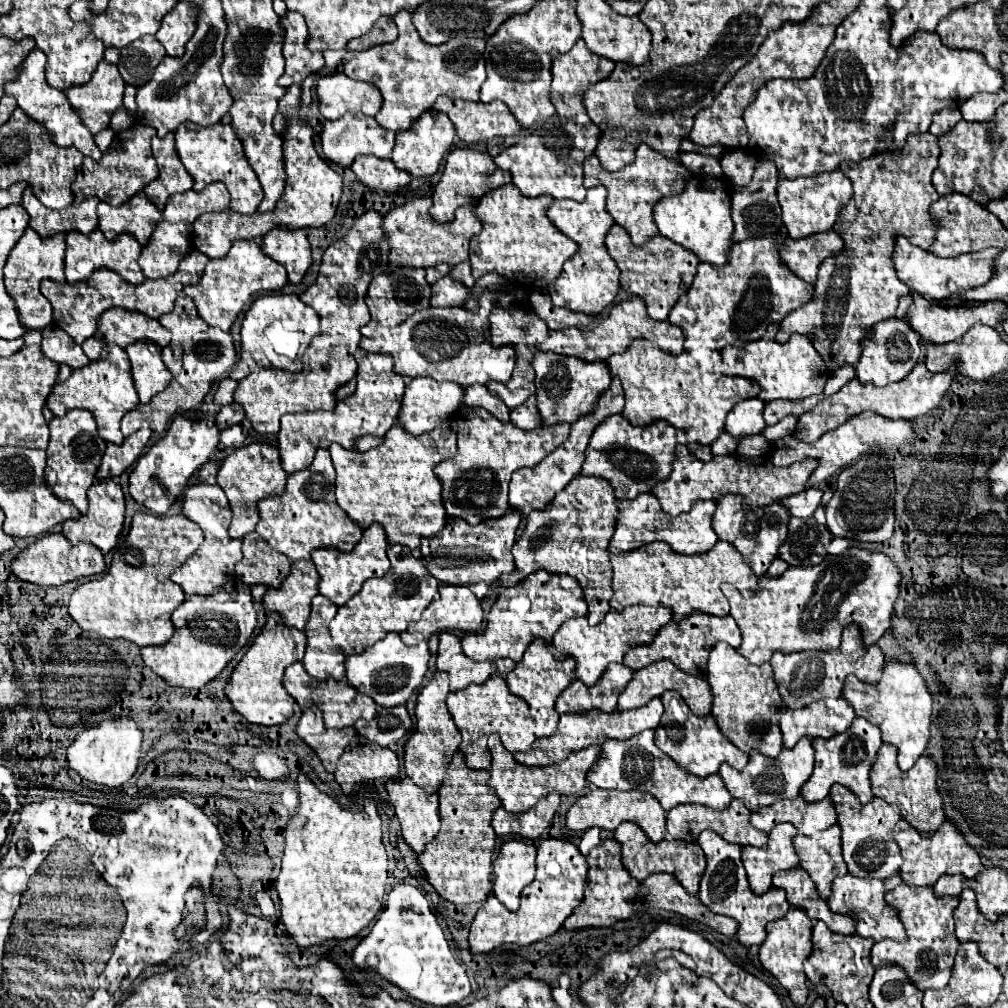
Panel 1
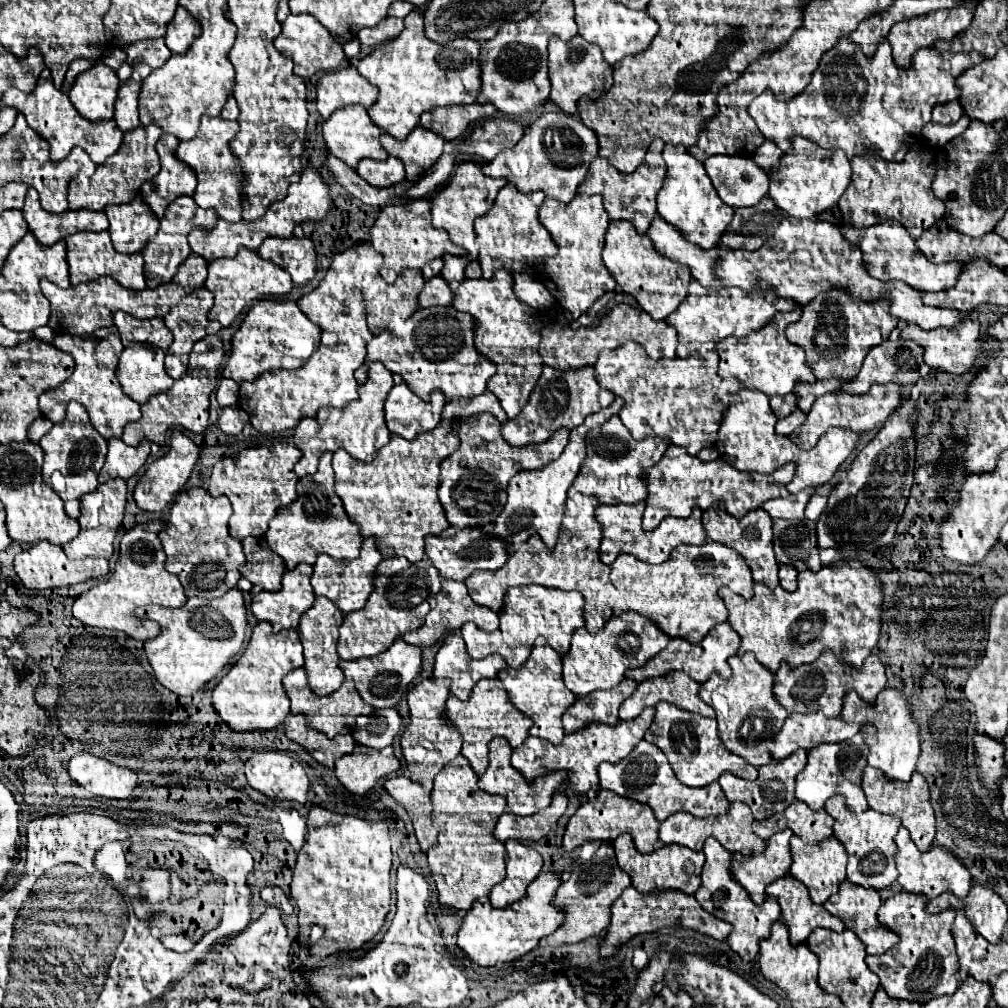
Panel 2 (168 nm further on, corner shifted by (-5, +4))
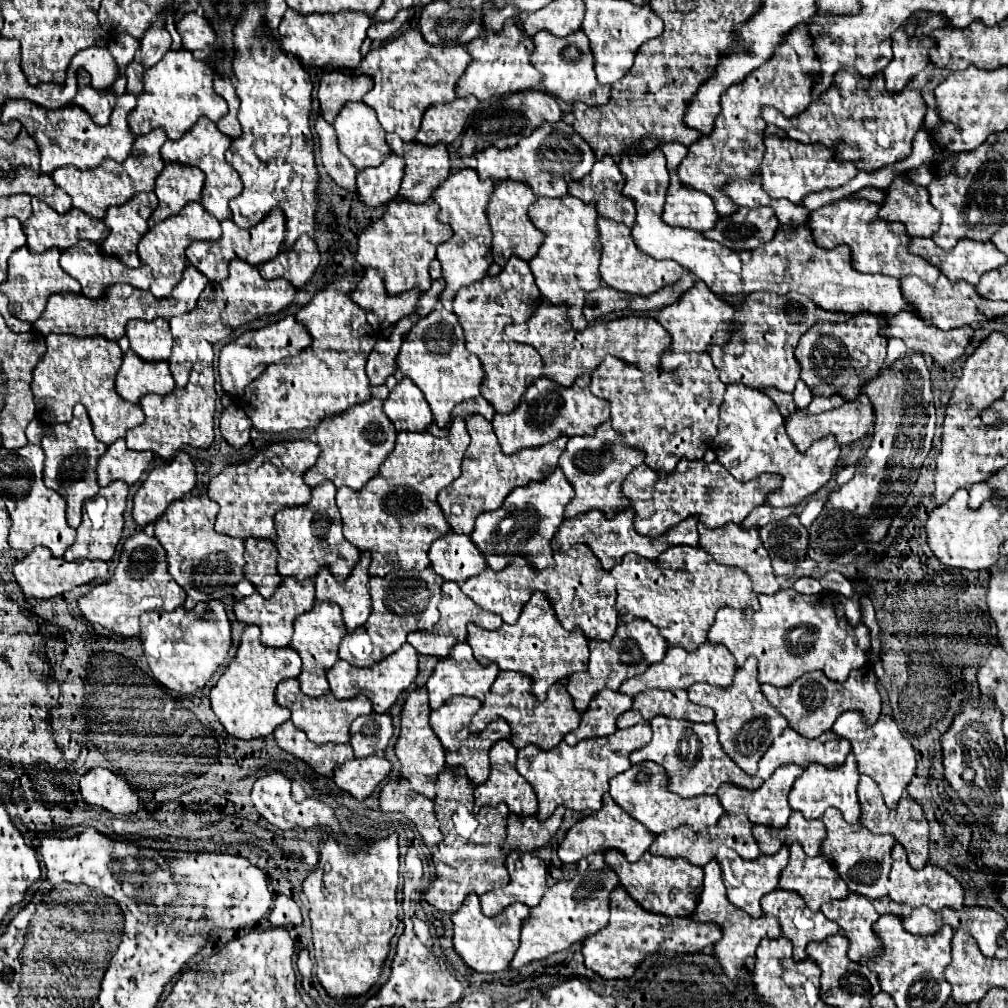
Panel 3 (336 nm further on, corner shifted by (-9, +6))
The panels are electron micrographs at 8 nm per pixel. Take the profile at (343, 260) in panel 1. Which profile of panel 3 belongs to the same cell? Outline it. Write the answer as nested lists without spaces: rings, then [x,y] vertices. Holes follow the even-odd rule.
[[[345,274],[317,292],[313,300],[295,314],[297,322],[307,326],[313,342],[299,356],[269,364],[265,374],[247,386],[241,408],[251,418],[255,430],[285,432],[291,428],[315,428],[323,418],[343,414],[349,406],[367,402],[371,384],[365,374],[365,362],[377,338],[365,318],[365,310],[349,298],[349,290],[355,284],[357,274]]]

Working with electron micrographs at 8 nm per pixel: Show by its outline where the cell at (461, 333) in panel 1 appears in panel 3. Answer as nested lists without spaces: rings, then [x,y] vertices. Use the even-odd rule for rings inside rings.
[[[445,308],[431,312],[425,318],[425,330],[411,330],[403,344],[407,346],[397,356],[397,368],[423,392],[431,406],[435,424],[445,428],[451,422],[451,410],[455,404],[481,394],[481,382],[485,376],[481,362],[465,348],[463,330],[457,316]],[[419,344],[425,344],[427,348],[419,348]]]

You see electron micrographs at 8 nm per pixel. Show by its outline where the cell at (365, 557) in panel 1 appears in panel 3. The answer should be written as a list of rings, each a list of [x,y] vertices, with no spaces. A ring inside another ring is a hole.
[[[363,552],[359,564],[353,568],[351,576],[345,582],[337,582],[329,568],[321,568],[315,584],[315,600],[317,602],[335,602],[341,606],[341,614],[347,626],[347,632],[363,626],[371,614],[371,596],[369,596],[369,568],[371,556]]]

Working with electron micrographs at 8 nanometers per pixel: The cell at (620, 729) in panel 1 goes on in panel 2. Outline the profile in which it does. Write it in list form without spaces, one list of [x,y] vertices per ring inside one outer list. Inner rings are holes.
[[[645,708],[637,718],[627,720],[627,722],[617,722],[613,726],[609,724],[593,724],[593,728],[585,728],[585,732],[573,732],[573,734],[565,734],[561,744],[549,744],[547,740],[541,738],[533,738],[529,736],[519,748],[513,750],[511,756],[511,764],[527,778],[533,780],[535,776],[553,772],[553,770],[567,770],[569,774],[569,788],[577,794],[585,794],[589,792],[597,782],[597,766],[601,762],[619,762],[623,760],[633,748],[635,744],[645,736],[645,732],[649,730],[649,724],[653,722],[653,712],[655,708]]]

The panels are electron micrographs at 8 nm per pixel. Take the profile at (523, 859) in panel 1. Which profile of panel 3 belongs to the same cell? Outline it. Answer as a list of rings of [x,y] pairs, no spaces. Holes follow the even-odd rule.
[[[517,850],[507,854],[507,870],[509,870],[509,884],[499,888],[499,890],[491,890],[487,894],[483,894],[481,900],[481,912],[485,916],[497,916],[501,914],[501,910],[505,910],[507,906],[521,902],[529,908],[537,906],[543,898],[545,892],[545,864],[535,856],[535,854],[521,854]]]

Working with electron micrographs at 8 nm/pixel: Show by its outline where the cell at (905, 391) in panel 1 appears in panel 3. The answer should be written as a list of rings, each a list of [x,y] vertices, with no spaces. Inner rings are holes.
[[[861,394],[857,400],[845,402],[843,406],[833,408],[833,410],[823,412],[823,414],[807,414],[803,410],[795,410],[789,418],[785,418],[785,428],[787,428],[787,434],[789,434],[791,442],[795,444],[795,448],[799,452],[805,452],[815,440],[819,440],[823,436],[835,436],[837,444],[841,444],[841,446],[851,444],[855,440],[861,440],[863,436],[869,434],[871,420],[873,420],[871,402],[869,402],[869,398],[865,394]]]

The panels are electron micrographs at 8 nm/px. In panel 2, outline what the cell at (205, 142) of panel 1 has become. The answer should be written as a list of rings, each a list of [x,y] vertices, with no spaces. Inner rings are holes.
[[[201,118],[201,126],[195,138],[187,142],[179,142],[179,148],[175,150],[175,156],[189,164],[195,174],[197,174],[197,190],[193,194],[195,202],[201,208],[215,208],[219,218],[227,222],[239,222],[243,214],[243,196],[241,196],[241,184],[243,184],[243,174],[241,174],[241,164],[237,164],[237,156],[233,156],[229,148],[229,140],[239,132],[239,124],[235,120],[225,120],[225,118]]]

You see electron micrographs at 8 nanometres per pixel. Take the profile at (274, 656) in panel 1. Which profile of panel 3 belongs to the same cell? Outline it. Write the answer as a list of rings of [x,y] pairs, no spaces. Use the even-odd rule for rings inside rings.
[[[245,626],[243,634],[241,634],[241,642],[237,648],[235,658],[231,660],[231,664],[227,666],[227,670],[223,672],[223,676],[219,678],[219,682],[211,688],[209,700],[211,700],[211,708],[215,712],[215,716],[219,718],[219,722],[223,726],[227,726],[227,732],[235,738],[243,738],[243,740],[251,740],[251,738],[263,738],[273,734],[273,730],[277,726],[281,726],[285,720],[289,720],[289,710],[281,708],[275,702],[275,688],[281,680],[287,678],[297,678],[301,672],[301,658],[295,650],[287,648],[267,648],[259,642],[259,630],[253,626]]]

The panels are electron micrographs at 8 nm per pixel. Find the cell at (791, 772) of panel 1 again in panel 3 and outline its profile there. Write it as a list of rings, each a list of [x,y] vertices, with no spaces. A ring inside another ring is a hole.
[[[787,764],[787,766],[781,766],[773,772],[773,776],[769,780],[765,780],[761,784],[759,790],[755,792],[749,792],[749,790],[741,790],[737,786],[731,786],[731,784],[725,784],[717,790],[717,798],[725,810],[725,814],[745,814],[753,824],[763,824],[763,826],[773,826],[773,828],[783,828],[791,816],[791,808],[789,808],[789,802],[787,802],[787,794],[795,782],[797,776],[801,776],[803,768],[795,766],[795,764]]]

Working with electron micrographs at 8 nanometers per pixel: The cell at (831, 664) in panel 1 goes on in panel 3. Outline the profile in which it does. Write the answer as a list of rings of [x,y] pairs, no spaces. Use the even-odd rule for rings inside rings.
[[[869,666],[853,670],[853,674],[845,682],[831,682],[821,670],[803,674],[799,680],[793,682],[793,686],[787,688],[775,688],[771,684],[763,684],[761,692],[769,700],[771,706],[775,706],[789,722],[789,728],[797,730],[803,738],[819,738],[823,732],[831,730],[833,722],[847,710],[865,712],[865,724],[871,726],[877,722],[881,714],[881,696],[877,692],[877,680]]]

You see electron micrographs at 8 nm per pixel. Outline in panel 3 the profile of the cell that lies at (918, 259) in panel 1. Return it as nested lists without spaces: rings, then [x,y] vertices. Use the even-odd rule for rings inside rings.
[[[843,198],[837,202],[831,202],[819,210],[813,210],[809,214],[807,226],[813,234],[813,240],[821,248],[835,248],[841,244],[847,244],[851,248],[851,262],[857,272],[863,274],[883,274],[893,278],[903,278],[909,274],[919,276],[925,282],[935,282],[941,272],[929,264],[921,256],[913,256],[907,252],[909,246],[909,234],[905,234],[905,226],[901,222],[887,222],[879,218],[879,206],[875,202],[863,200],[863,198]]]

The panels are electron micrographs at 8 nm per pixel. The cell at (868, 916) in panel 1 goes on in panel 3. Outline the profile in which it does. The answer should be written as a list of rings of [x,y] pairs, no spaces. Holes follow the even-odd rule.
[[[849,894],[843,900],[827,902],[825,906],[821,906],[821,912],[827,918],[835,920],[849,940],[849,960],[859,962],[861,956],[875,958],[881,952],[881,942],[873,932],[873,924],[877,922],[879,914],[875,912],[869,898]]]

